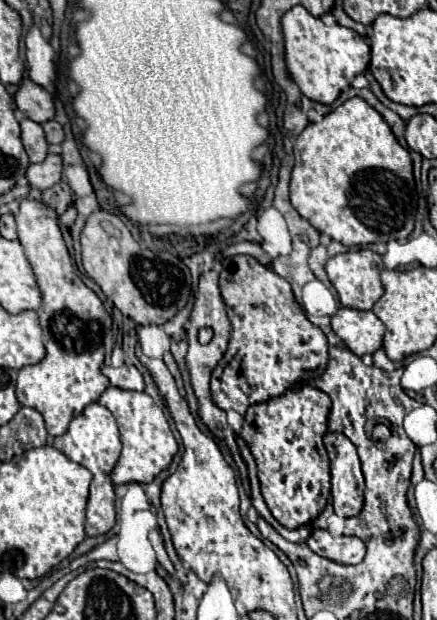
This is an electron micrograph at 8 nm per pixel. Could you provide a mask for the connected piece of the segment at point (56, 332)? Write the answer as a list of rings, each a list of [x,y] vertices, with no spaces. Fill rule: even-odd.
[[[22,200],[16,214],[16,228],[18,240],[26,250],[26,258],[42,290],[38,316],[46,346],[42,362],[18,370],[16,398],[22,406],[30,406],[46,416],[44,424],[50,436],[60,436],[68,430],[70,420],[88,404],[96,402],[110,386],[110,380],[100,372],[104,364],[104,316],[110,314],[104,310],[100,298],[76,274],[54,208],[36,200]]]

